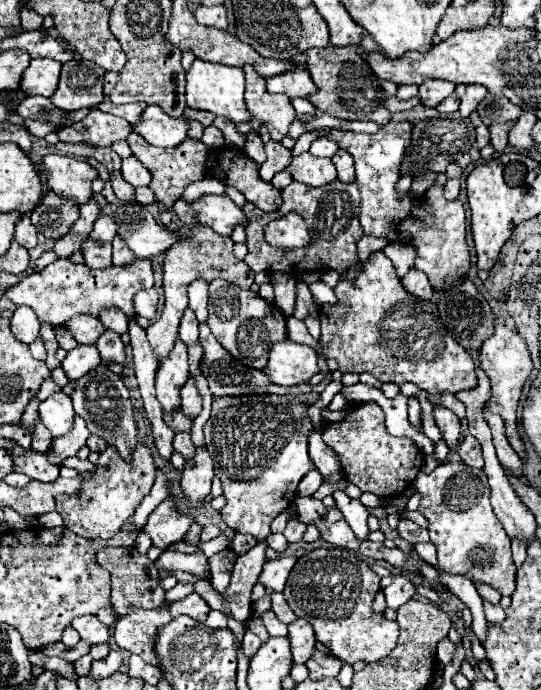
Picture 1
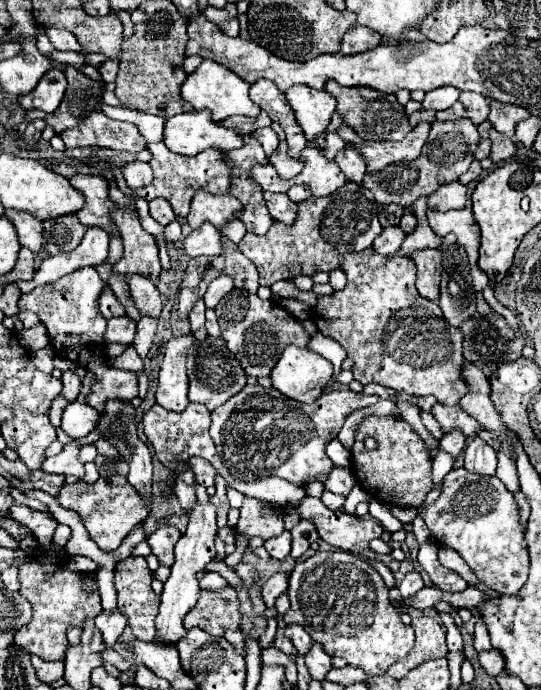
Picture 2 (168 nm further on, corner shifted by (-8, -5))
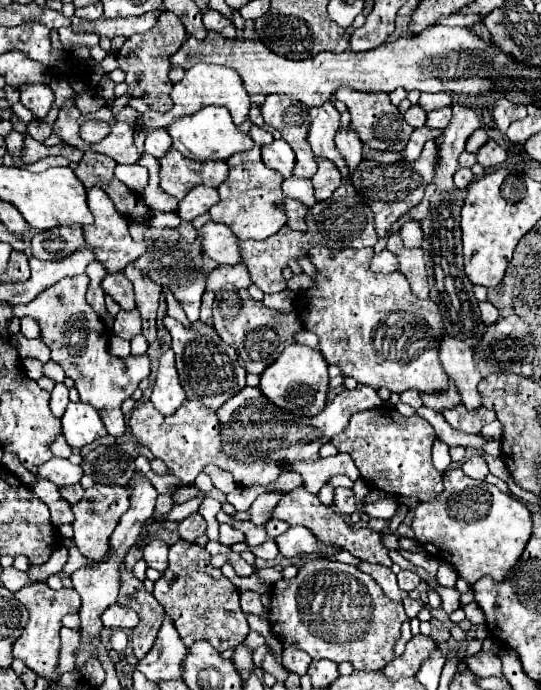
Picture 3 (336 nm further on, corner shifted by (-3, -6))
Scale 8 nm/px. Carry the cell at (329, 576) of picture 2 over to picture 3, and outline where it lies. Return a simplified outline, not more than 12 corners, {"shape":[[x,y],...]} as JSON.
{"shape":[[311,560],[269,624],[313,660],[383,670],[407,620],[351,564]]}

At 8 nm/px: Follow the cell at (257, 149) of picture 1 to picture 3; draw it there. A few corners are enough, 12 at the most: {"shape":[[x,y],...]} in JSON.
{"shape":[[245,120],[239,128],[253,138],[255,144],[271,144],[271,132]]}

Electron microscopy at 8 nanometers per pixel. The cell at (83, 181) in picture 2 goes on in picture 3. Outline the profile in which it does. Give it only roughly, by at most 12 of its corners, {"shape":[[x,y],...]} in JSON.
{"shape":[[99,188],[87,192],[95,224],[85,240],[107,272],[121,272],[153,243],[133,242],[125,216]]}

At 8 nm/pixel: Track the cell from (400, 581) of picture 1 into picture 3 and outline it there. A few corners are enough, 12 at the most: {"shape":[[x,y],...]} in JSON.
{"shape":[[413,570],[397,574],[399,588],[407,592],[415,590],[421,576]]}

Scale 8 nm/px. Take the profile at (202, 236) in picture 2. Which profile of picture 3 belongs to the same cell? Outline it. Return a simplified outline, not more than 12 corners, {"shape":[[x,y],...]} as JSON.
{"shape":[[215,222],[201,228],[203,254],[217,264],[241,262],[239,238]]}

